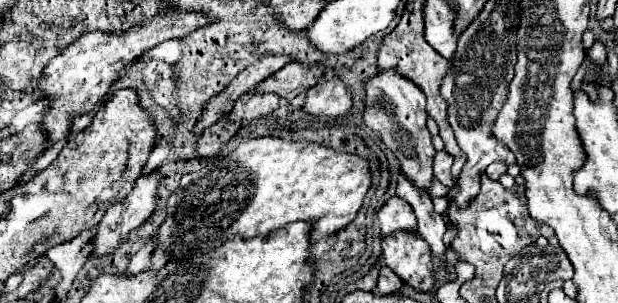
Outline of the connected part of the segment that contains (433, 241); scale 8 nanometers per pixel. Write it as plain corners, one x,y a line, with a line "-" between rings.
404,176
398,178
396,194
414,208
414,214
418,218
418,234
428,242
432,256
442,260
446,252
446,244
442,242
442,234
446,232
446,222
440,214
434,212
430,196
428,194
422,196
422,192
418,192
418,188
414,188
414,184
410,184
410,180
406,180

